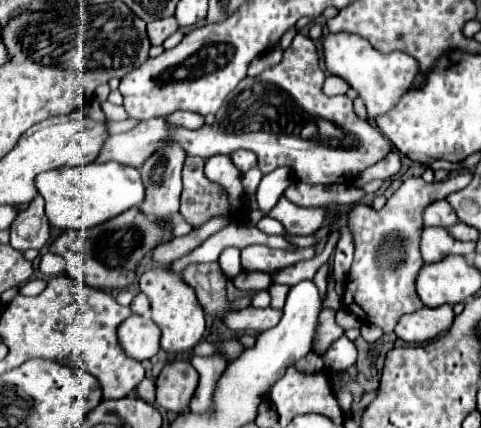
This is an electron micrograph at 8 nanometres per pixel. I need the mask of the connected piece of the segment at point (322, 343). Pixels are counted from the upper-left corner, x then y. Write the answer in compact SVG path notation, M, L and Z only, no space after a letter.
M322 309L321 311L321 335L317 335L317 347L313 351L317 355L325 353L327 347L343 335L343 329L335 323L335 311L333 309Z

